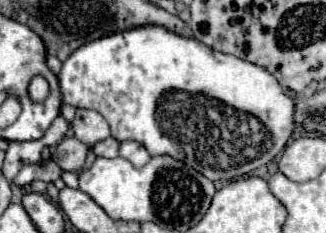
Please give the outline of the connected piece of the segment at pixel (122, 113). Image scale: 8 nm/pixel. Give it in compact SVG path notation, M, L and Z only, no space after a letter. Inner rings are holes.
M142 25L104 35L78 47L58 73L64 103L94 109L108 121L116 141L138 141L152 157L170 155L210 181L230 181L268 165L286 145L294 123L294 99L262 67L214 51L194 37L182 37L162 25Z

